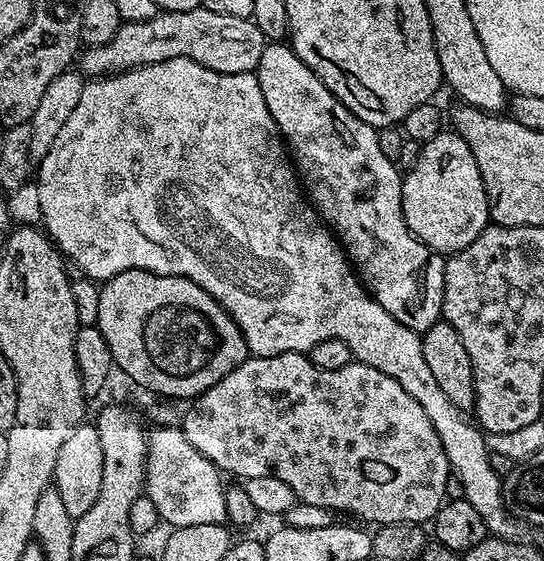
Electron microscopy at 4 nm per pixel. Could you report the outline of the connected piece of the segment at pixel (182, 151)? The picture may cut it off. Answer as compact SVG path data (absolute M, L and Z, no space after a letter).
M170 59L84 82L81 98L77 100L77 109L69 113L69 121L65 121L61 133L57 133L57 141L53 141L49 153L38 164L37 184L40 189L41 223L46 234L60 252L72 264L75 262L89 278L106 281L129 269L152 271L155 275L184 275L189 281L201 285L201 289L205 289L209 297L216 299L231 314L245 337L248 352L255 357L273 357L290 351L307 353L313 345L317 345L317 341L345 341L358 362L373 369L381 369L381 373L393 377L393 381L397 381L397 385L401 385L401 389L405 389L405 393L409 393L409 397L413 397L413 401L417 401L417 405L425 409L429 421L433 421L433 429L437 429L437 437L441 437L441 449L445 449L451 475L461 481L462 488L465 489L464 498L469 501L469 505L473 505L473 509L477 509L477 513L481 513L481 521L485 521L488 532L496 539L512 541L522 536L519 534L525 530L524 524L507 513L501 475L500 472L495 472L495 467L491 464L493 455L486 447L486 434L464 411L457 409L457 405L453 405L453 401L449 401L449 397L441 390L441 385L433 381L433 372L425 361L425 353L421 353L420 332L389 317L389 313L381 309L376 299L367 294L367 289L355 274L342 243L335 238L330 226L320 219L319 212L309 202L283 134L279 132L277 121L273 121L273 113L269 113L269 105L265 105L265 97L261 94L261 85L255 74L249 71L217 73L192 59Z

